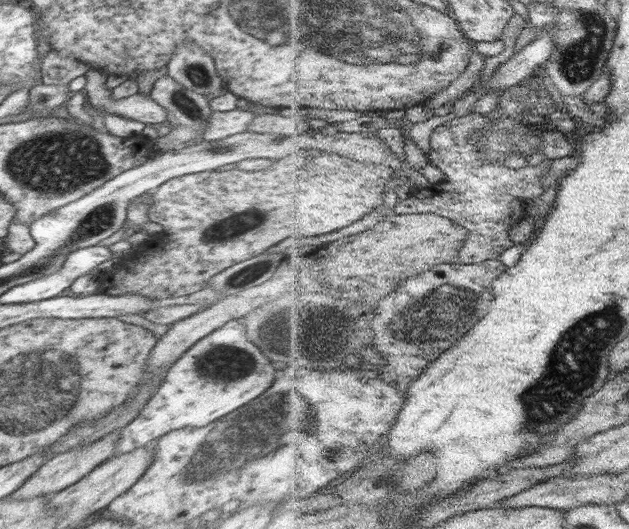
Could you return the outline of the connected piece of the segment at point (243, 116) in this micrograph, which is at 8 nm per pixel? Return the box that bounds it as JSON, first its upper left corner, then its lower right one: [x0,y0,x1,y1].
[201,108,256,141]

